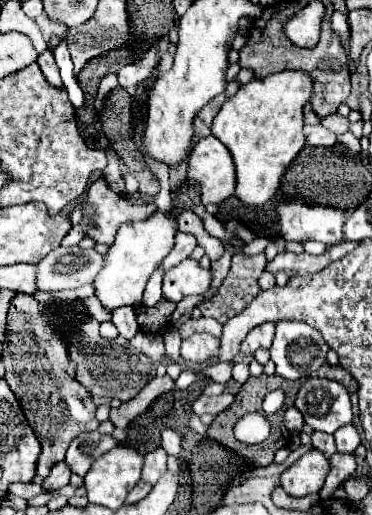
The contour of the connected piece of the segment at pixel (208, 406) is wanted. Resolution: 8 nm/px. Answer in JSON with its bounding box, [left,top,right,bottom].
[194,392,234,416]

